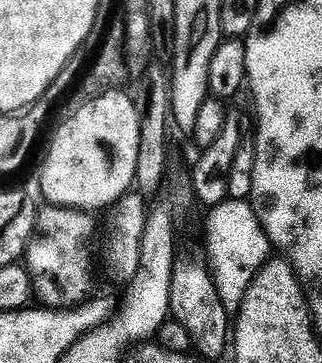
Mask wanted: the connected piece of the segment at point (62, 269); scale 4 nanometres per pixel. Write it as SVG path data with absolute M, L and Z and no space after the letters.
M42 205L37 211L37 232L29 242L29 250L26 252L23 262L29 273L33 275L33 284L36 295L42 298L44 305L49 308L73 308L78 304L86 301L90 297L89 289L93 286L93 254L89 251L89 237L93 234L93 218L92 213L83 210L69 210L65 206Z

